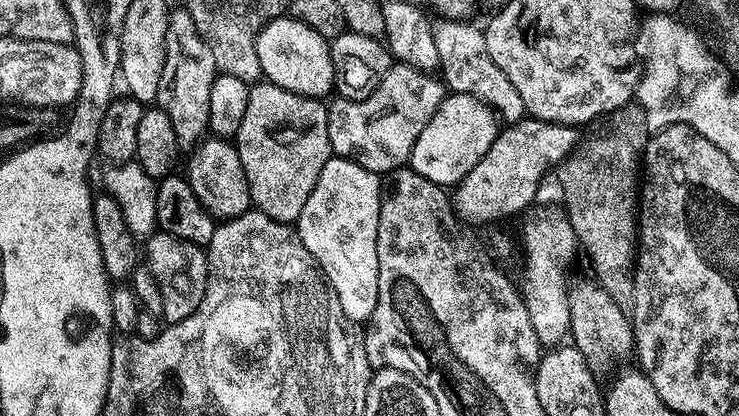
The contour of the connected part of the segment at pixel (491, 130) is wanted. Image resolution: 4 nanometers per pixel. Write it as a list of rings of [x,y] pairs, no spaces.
[[[453,92],[445,95],[434,118],[422,126],[422,134],[418,134],[418,142],[414,142],[410,167],[430,182],[455,186],[478,166],[486,150],[490,150],[497,131],[498,117],[492,105],[470,94]]]

